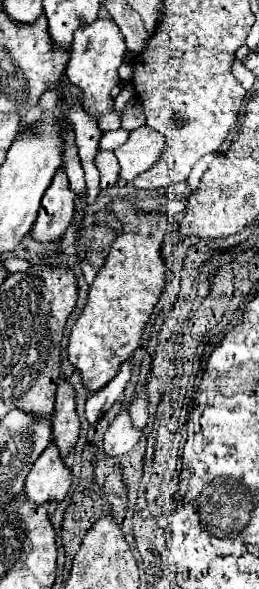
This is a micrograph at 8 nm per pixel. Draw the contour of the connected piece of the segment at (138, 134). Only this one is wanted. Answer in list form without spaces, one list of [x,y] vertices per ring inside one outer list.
[[[148,125],[130,131],[128,141],[114,151],[120,163],[120,177],[132,181],[134,177],[138,177],[140,173],[144,173],[154,165],[162,149],[164,149],[164,135],[152,131]]]

